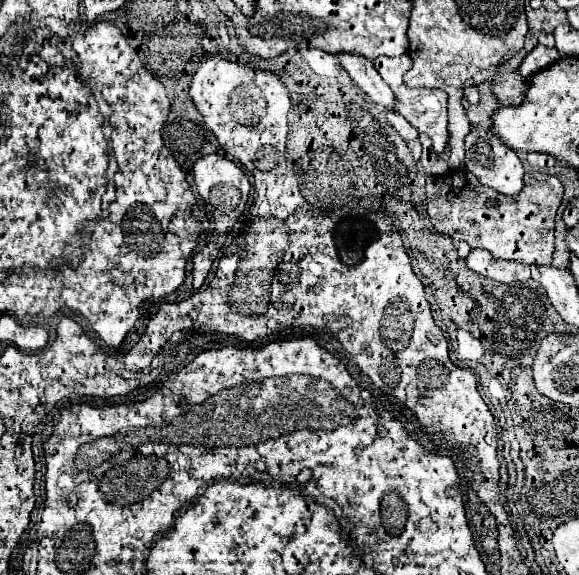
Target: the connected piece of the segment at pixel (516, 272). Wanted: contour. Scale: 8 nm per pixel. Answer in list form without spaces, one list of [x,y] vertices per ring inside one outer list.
[[[470,250],[466,258],[468,270],[486,276],[490,280],[508,284],[508,282],[524,282],[530,278],[530,266],[520,264],[520,262],[508,262],[494,258],[488,250]]]

